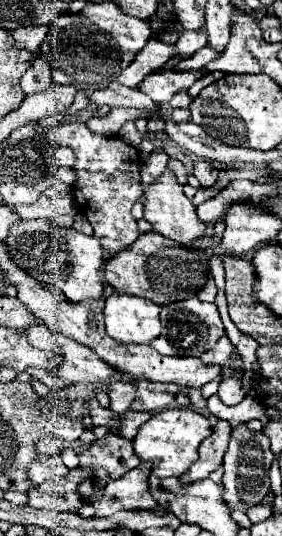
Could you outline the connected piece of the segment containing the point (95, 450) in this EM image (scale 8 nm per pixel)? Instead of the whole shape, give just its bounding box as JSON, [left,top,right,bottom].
[79,434,133,482]

